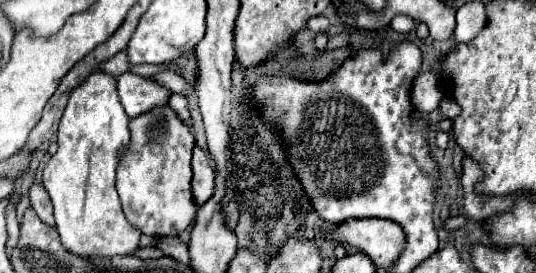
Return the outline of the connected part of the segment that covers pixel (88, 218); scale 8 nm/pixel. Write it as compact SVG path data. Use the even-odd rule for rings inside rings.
M95 72L95 76L91 76L91 80L83 84L83 88L75 88L75 92L71 92L63 120L59 124L59 150L43 170L43 186L53 200L61 242L67 250L79 256L127 256L139 248L141 234L133 224L127 222L121 210L119 194L115 190L115 168L119 164L121 154L127 150L131 138L127 128L129 116L123 112L115 84L115 76Z

